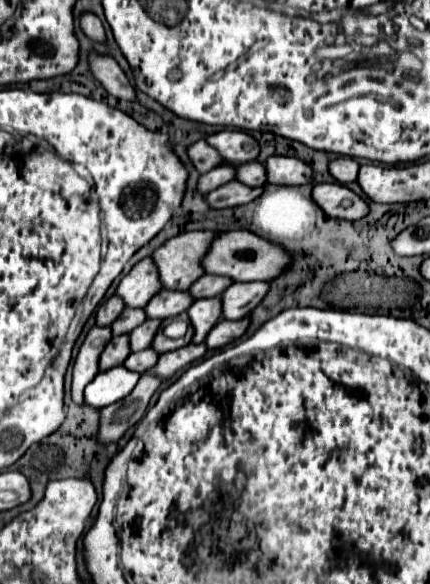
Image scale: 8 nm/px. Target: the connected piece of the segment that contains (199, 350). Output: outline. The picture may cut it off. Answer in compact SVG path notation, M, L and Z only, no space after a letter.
M189 343L187 347L181 347L177 351L169 351L169 353L163 353L157 361L157 365L151 369L153 373L157 373L159 377L163 379L169 379L173 377L179 369L185 369L187 365L191 365L193 361L201 359L207 355L207 347L205 343L201 345L195 345L195 343Z

